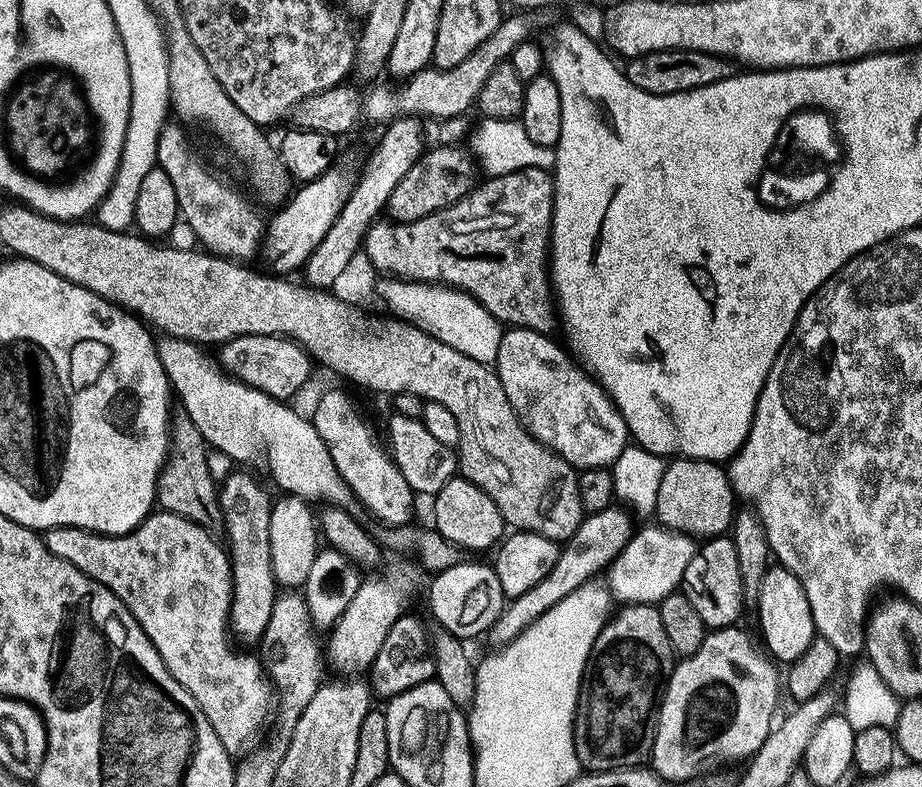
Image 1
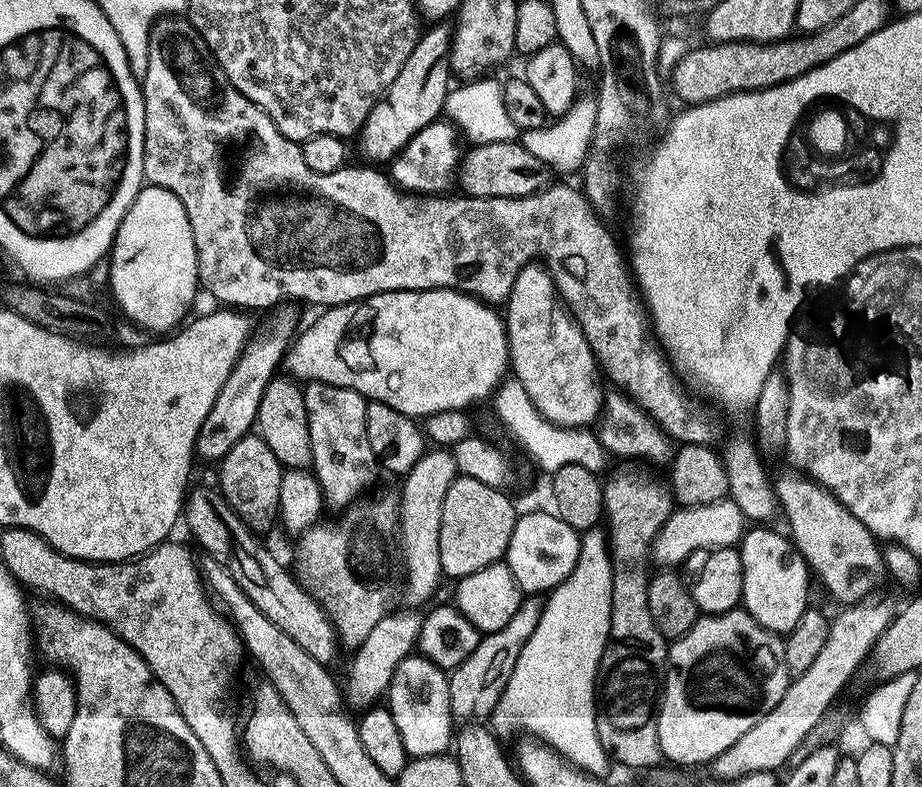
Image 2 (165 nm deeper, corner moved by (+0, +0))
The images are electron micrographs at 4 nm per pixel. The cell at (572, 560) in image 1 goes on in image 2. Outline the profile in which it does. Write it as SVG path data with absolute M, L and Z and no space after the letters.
M536 594L525 595L510 622L506 622L502 630L481 635L478 646L474 646L474 654L470 654L466 662L451 669L448 676L448 693L452 715L457 721L484 722L491 717L510 682L510 674L514 674L514 666L530 634L534 634L538 626L542 613L544 613L544 600Z

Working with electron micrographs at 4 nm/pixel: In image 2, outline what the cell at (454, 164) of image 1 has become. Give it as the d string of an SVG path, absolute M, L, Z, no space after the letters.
M516 140L490 142L469 147L463 153L458 169L458 188L465 196L478 198L516 198L534 195L549 183L550 169L538 162L530 150L526 150Z

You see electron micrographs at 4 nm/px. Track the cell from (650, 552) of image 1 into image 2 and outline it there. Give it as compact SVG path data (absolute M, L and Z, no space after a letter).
M730 498L693 508L680 506L670 514L670 518L666 518L666 522L658 530L650 556L655 563L656 560L660 563L657 565L672 570L680 566L676 564L682 563L683 560L691 561L697 554L709 548L733 547L745 531L746 521L742 510L738 510L738 506Z

